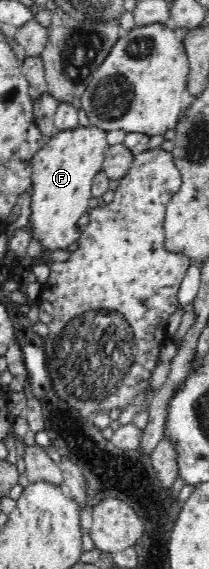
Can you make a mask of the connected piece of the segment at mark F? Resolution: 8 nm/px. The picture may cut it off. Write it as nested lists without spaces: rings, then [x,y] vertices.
[[[78,126],[76,130],[57,130],[54,137],[51,137],[38,152],[32,157],[32,184],[31,184],[31,213],[29,216],[29,228],[34,240],[40,242],[46,250],[65,250],[79,239],[82,226],[79,218],[82,218],[90,208],[90,198],[92,198],[92,184],[94,178],[103,171],[103,162],[108,150],[107,133],[95,126],[86,128]]]

